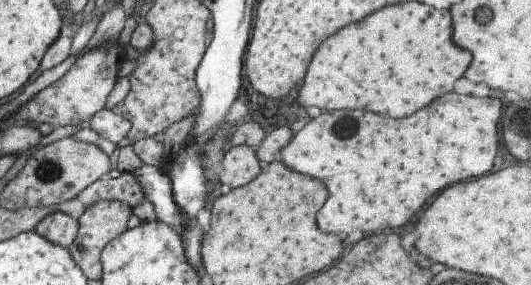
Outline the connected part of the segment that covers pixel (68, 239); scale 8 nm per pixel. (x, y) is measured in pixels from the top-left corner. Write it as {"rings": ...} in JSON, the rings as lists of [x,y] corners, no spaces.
{"rings":[[[49,212],[42,217],[32,231],[52,244],[68,248],[75,239],[78,221],[64,212]]]}

